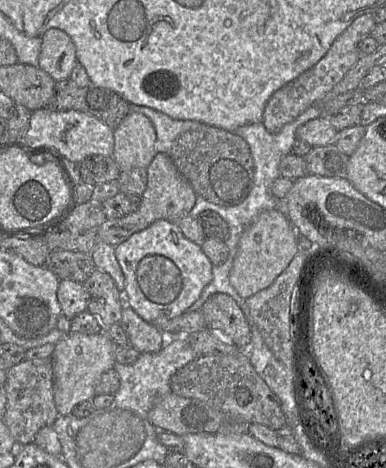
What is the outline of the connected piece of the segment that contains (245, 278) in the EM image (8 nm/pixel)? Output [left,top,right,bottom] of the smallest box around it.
[229,209,299,299]

